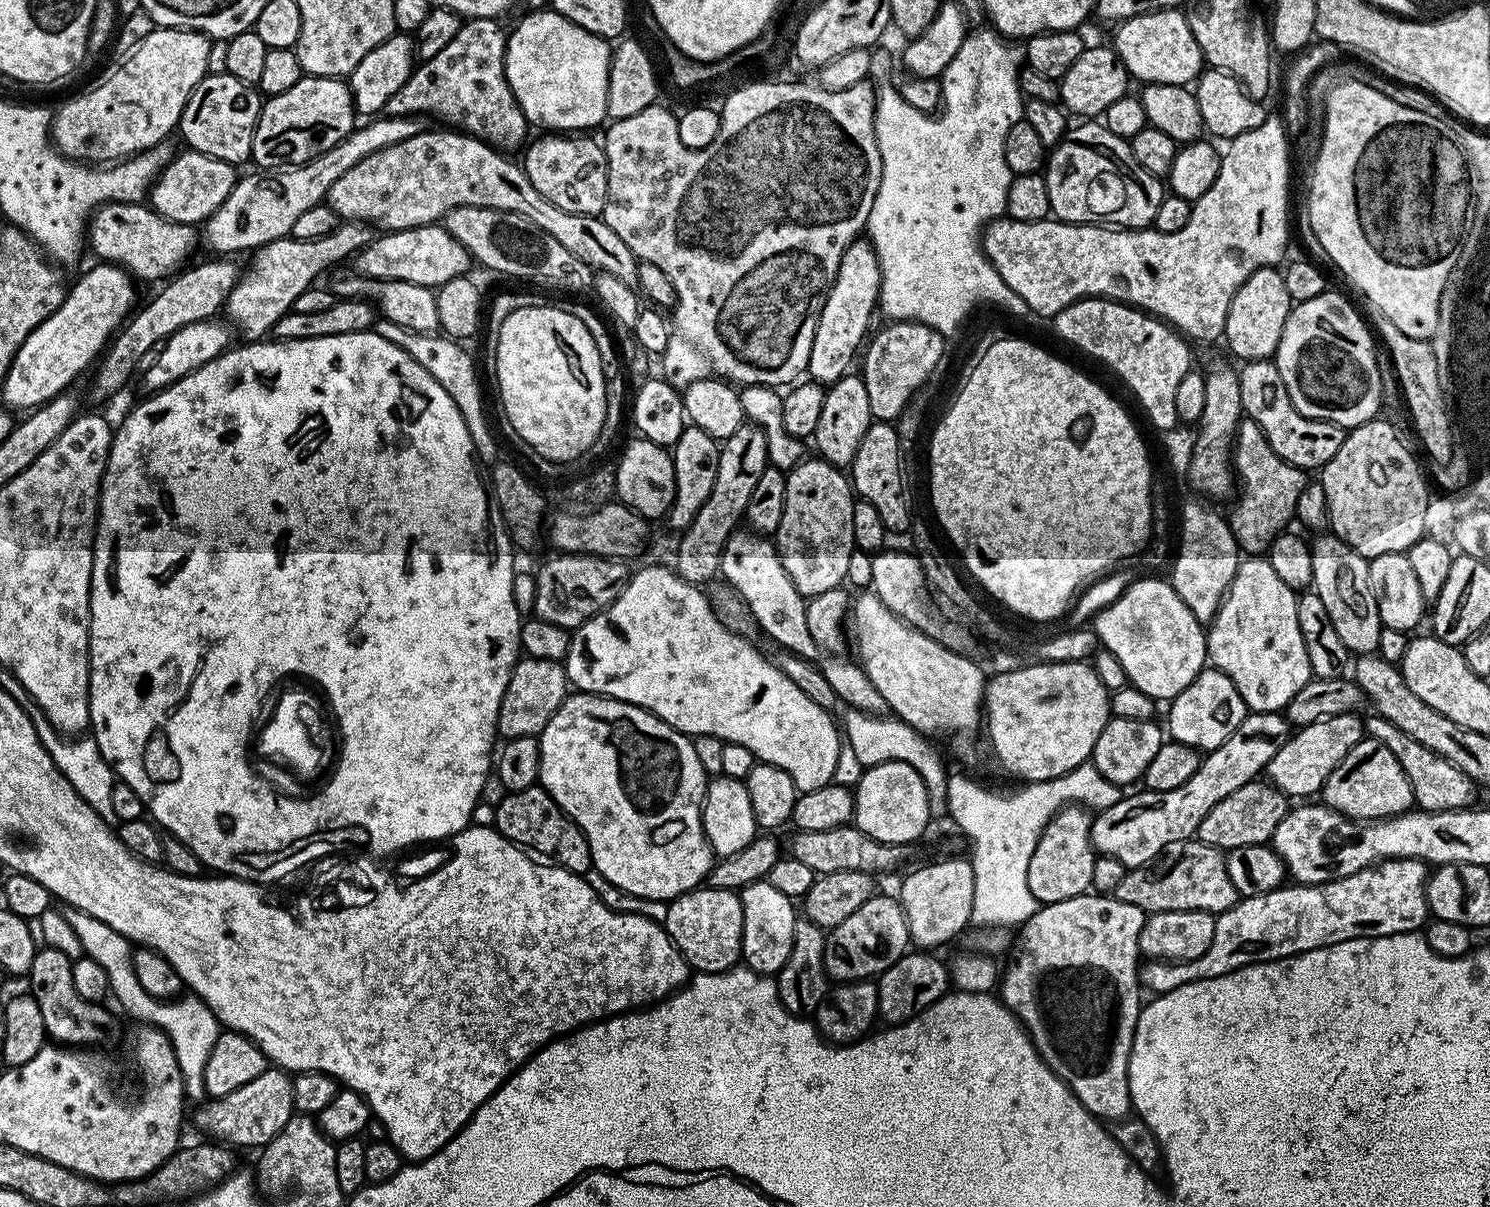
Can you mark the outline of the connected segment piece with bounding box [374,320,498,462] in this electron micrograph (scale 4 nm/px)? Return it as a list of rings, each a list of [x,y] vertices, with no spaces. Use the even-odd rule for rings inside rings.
[[[388,320],[377,323],[374,330],[382,338],[386,338],[402,350],[406,350],[406,354],[410,354],[410,358],[417,360],[439,382],[442,390],[446,390],[446,394],[450,394],[454,406],[458,406],[458,410],[470,430],[475,455],[481,461],[495,461],[498,456],[496,455],[496,440],[492,437],[492,428],[488,425],[487,414],[484,413],[484,396],[480,393],[480,380],[476,377],[476,364],[472,361],[471,354],[464,349],[467,347],[463,343],[449,340],[443,334],[411,332],[411,330],[404,329],[402,326],[395,325],[394,322]]]

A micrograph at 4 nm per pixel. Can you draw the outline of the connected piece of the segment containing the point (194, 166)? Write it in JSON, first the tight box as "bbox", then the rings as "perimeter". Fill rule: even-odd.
{"bbox":[150,150,237,226],"perimeter":[[[184,150],[184,153],[181,151],[174,155],[156,176],[150,189],[150,204],[167,220],[200,226],[219,210],[226,198],[230,198],[230,190],[234,190],[237,179],[237,165],[228,164],[225,160],[201,152]]]}

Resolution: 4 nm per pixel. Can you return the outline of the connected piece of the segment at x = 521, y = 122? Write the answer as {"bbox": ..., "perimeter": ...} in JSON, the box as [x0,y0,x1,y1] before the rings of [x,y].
{"bbox":[384,19,530,146],"perimeter":[[[469,19],[467,22],[461,23],[458,34],[454,34],[454,38],[450,38],[450,42],[446,45],[439,54],[434,54],[434,58],[423,61],[413,71],[412,77],[407,80],[402,86],[402,90],[398,90],[398,94],[394,94],[386,102],[384,112],[390,116],[415,116],[417,118],[425,118],[424,116],[437,116],[440,120],[445,120],[445,125],[455,126],[457,129],[463,130],[465,133],[471,134],[493,146],[504,146],[500,144],[516,144],[524,135],[530,131],[530,125],[526,117],[524,117],[524,111],[518,106],[518,102],[514,98],[514,94],[510,90],[508,85],[508,79],[506,78],[506,70],[504,69],[504,45],[506,43],[505,29],[500,29],[495,19],[491,20],[473,20]]]}

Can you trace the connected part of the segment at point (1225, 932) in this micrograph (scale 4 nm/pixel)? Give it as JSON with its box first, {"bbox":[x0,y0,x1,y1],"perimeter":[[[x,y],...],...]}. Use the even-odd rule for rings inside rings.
{"bbox":[1138,860,1430,994],"perimeter":[[[1381,860],[1358,870],[1358,874],[1325,884],[1292,882],[1268,893],[1237,899],[1230,910],[1216,916],[1214,939],[1202,958],[1175,962],[1145,959],[1138,969],[1140,983],[1147,991],[1149,988],[1149,993],[1173,994],[1199,980],[1218,978],[1251,964],[1281,960],[1350,938],[1419,933],[1430,920],[1424,889],[1429,875],[1429,865],[1423,860]]]}

